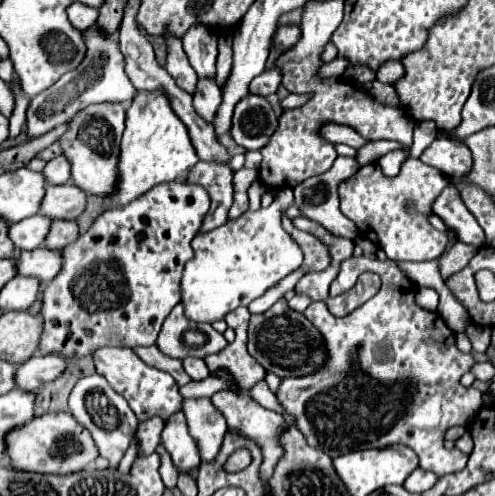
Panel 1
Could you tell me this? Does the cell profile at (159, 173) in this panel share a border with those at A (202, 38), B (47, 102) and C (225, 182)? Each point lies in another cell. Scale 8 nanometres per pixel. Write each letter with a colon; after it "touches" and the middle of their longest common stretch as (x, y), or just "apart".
A: apart
B: touches (133, 97)
C: touches (190, 168)

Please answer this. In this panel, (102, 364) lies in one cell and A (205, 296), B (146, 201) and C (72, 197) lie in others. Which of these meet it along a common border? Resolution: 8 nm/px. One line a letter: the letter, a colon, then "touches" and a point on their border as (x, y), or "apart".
A: apart
B: touches (113, 346)
C: apart

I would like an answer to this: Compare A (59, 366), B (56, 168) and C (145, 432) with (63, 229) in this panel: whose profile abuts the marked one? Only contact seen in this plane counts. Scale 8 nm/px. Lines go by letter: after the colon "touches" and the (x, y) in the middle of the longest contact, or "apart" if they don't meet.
A: apart
B: apart
C: apart

